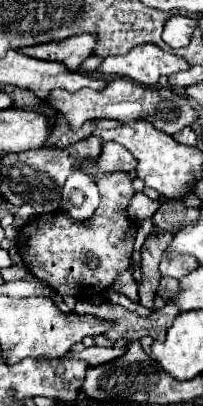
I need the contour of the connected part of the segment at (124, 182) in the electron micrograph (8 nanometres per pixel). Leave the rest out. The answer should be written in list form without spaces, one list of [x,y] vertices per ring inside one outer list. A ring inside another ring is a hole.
[[[124,171],[96,175],[96,183],[100,189],[100,207],[88,225],[78,225],[62,211],[46,213],[31,219],[19,232],[16,243],[17,247],[25,249],[18,250],[22,257],[28,262],[36,260],[36,264],[30,263],[36,268],[28,267],[30,273],[60,295],[74,295],[80,301],[100,295],[112,285],[120,271],[128,269],[136,235],[136,225],[126,217],[126,205],[134,195],[130,175]],[[34,227],[36,235],[31,235]]]

